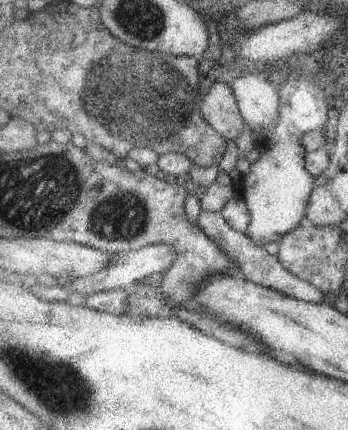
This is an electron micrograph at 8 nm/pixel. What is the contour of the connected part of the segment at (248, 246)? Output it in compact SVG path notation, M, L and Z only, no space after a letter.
M203 211L199 217L199 225L207 232L207 236L213 238L213 240L219 244L219 248L237 264L235 268L231 268L231 274L233 276L238 276L245 280L251 280L251 282L285 292L287 296L293 296L293 298L299 298L299 300L317 302L317 304L331 301L331 298L320 288L293 274L293 272L281 262L279 255L275 256L271 254L271 252L265 250L263 245L255 242L247 233L233 228L233 226L227 222L225 216L223 216L223 211Z

